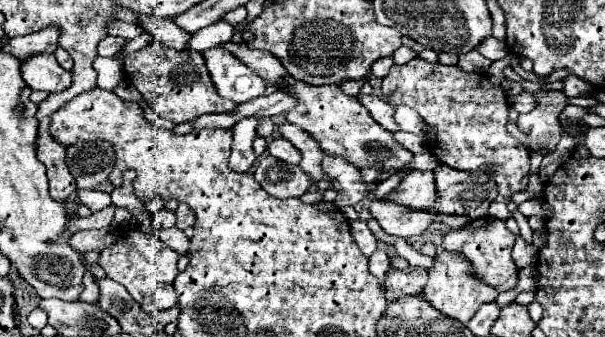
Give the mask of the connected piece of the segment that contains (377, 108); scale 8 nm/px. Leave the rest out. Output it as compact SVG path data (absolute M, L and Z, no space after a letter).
M359 95L359 101L369 109L371 117L387 131L397 131L399 125L395 123L395 105L379 99L377 95Z

